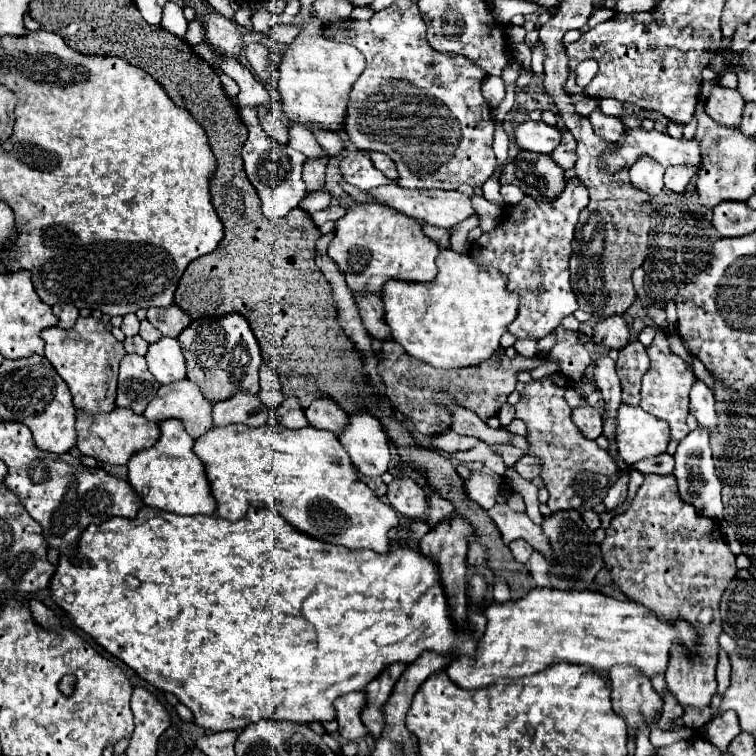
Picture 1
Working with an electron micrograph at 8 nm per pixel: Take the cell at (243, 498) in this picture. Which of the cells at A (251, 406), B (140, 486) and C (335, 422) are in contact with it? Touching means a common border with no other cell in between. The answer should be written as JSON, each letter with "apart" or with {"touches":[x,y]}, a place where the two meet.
{"A":{"touches":[243,423]},"B":{"touches":[205,475]},"C":{"touches":[324,429]}}

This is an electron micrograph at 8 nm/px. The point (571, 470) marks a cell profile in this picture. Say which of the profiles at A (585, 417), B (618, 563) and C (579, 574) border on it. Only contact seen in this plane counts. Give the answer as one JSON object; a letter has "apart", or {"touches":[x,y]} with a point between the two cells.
{"A":{"touches":[579,428]},"B":"apart","C":{"touches":[564,509]}}

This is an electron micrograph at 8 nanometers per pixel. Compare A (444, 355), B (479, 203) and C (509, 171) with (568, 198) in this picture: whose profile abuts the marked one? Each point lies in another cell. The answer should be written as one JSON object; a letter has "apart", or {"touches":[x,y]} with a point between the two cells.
{"A":{"touches":[506,284]},"B":{"touches":[497,224]},"C":{"touches":[547,198]}}

